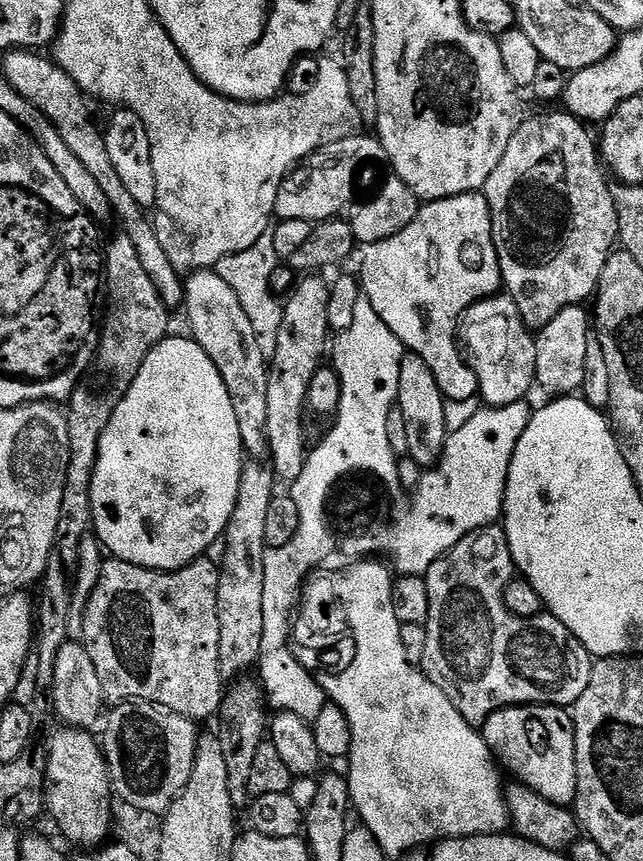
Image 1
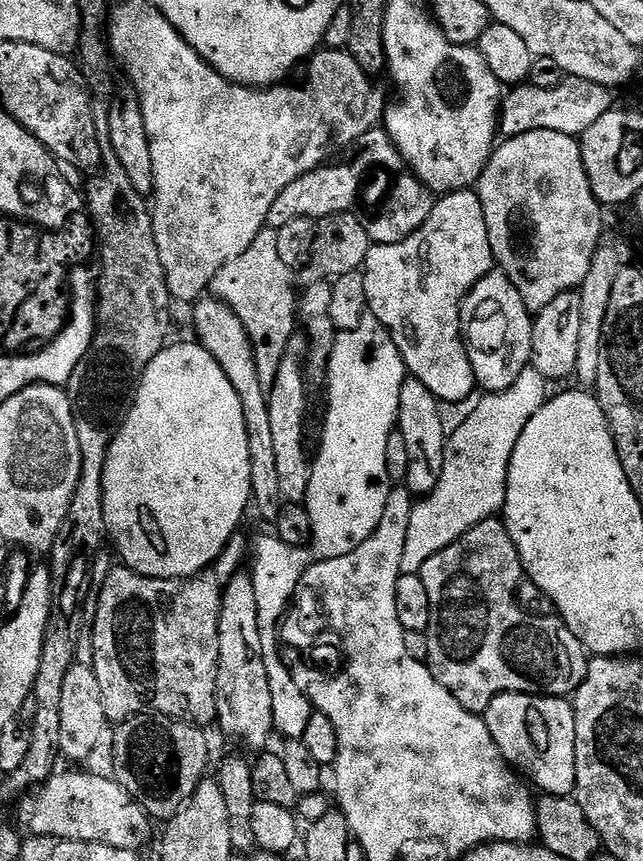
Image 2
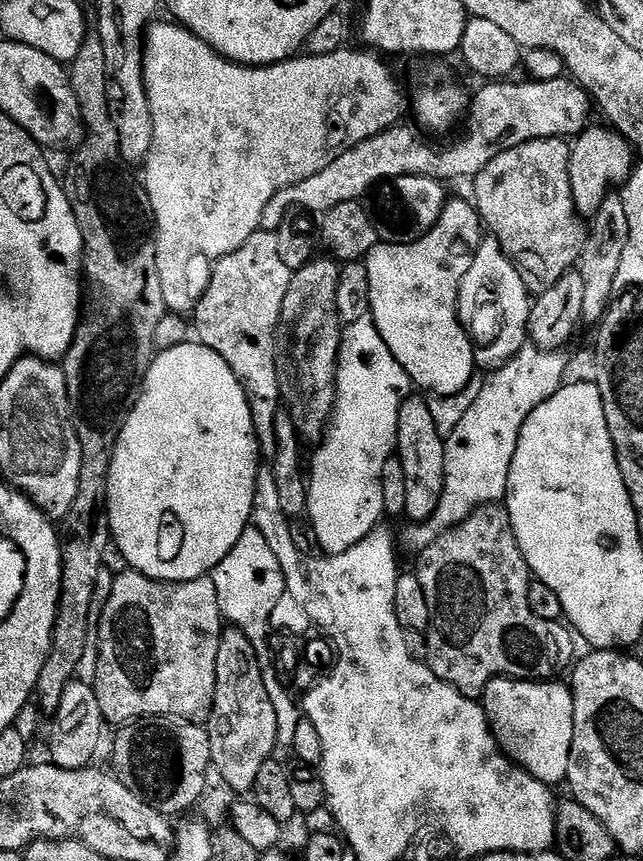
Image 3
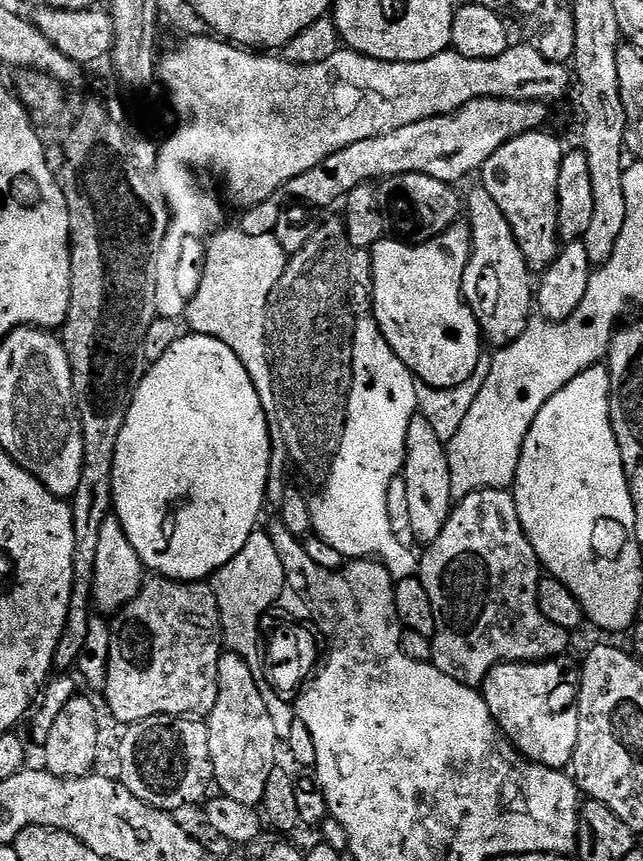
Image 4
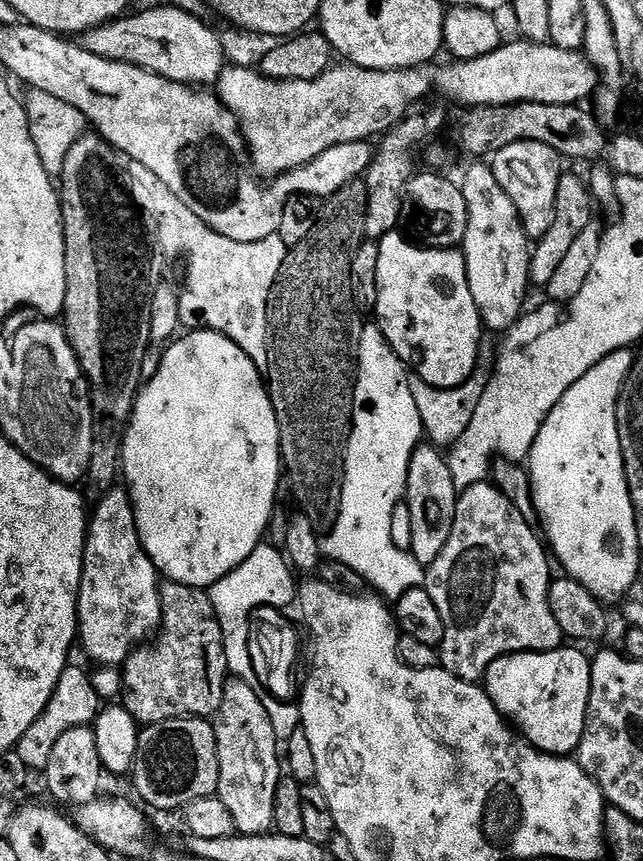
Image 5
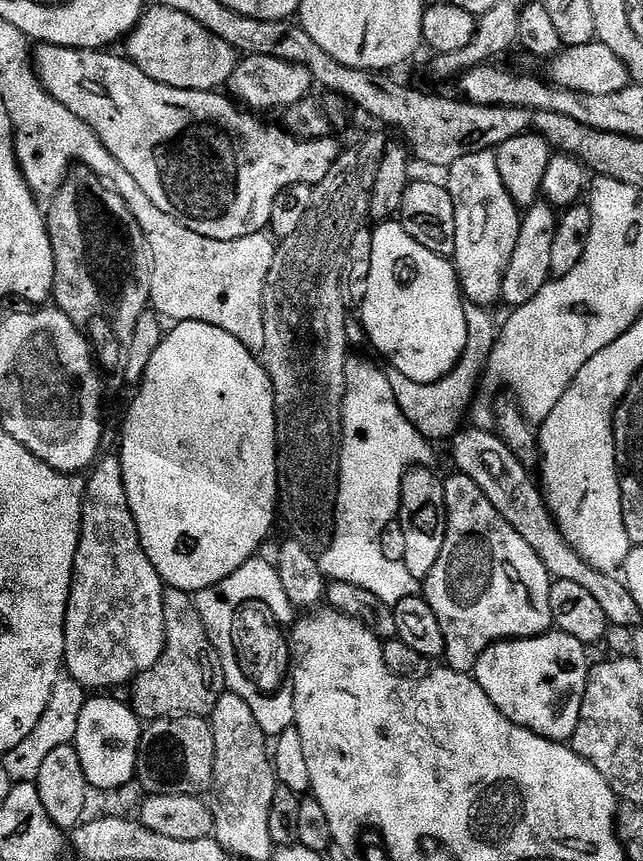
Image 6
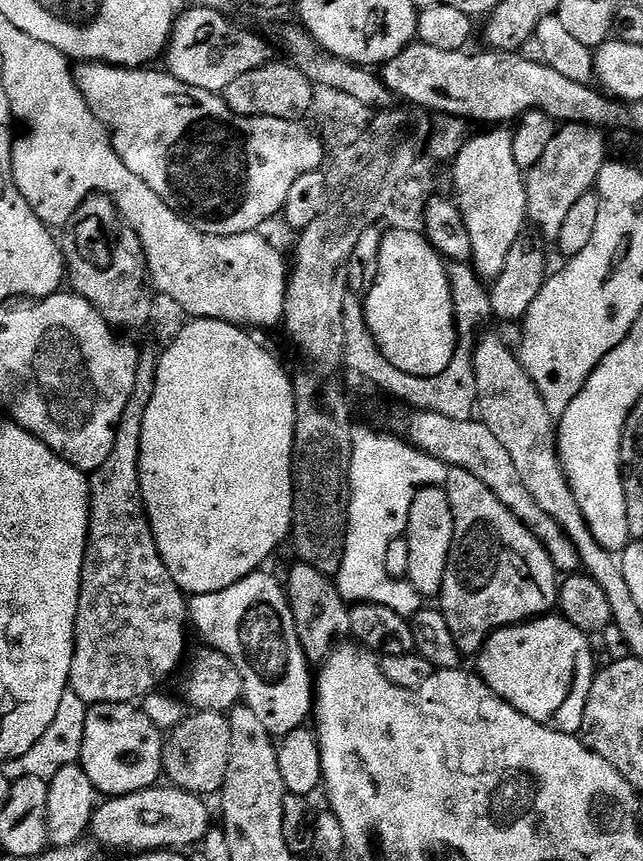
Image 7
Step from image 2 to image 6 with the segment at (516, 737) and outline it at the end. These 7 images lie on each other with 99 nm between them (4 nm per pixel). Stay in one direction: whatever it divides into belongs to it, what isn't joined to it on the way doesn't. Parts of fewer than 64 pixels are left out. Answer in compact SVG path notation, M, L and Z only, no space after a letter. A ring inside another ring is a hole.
M559 630L545 632L542 636L531 636L525 640L499 640L476 659L474 675L482 690L486 690L488 697L504 711L505 716L512 717L517 724L545 736L548 740L568 742L578 730L584 699L588 693L588 652L589 645Z

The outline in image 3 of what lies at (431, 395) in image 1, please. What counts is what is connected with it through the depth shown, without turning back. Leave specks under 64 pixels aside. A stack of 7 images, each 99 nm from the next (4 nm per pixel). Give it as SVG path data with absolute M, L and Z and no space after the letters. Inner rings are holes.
M409 395L402 402L398 418L398 457L406 472L406 506L404 516L412 522L423 522L432 517L442 502L444 482L448 478L448 454L445 437L440 436L431 413L429 401L423 395Z

